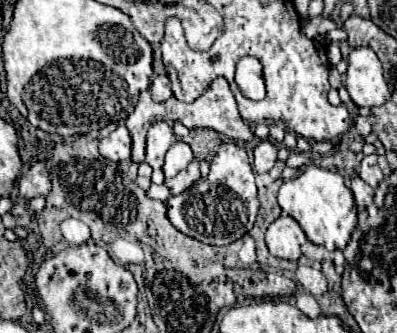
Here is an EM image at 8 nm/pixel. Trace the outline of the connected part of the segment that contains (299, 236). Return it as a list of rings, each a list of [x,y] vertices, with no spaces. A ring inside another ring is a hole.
[[[281,215],[279,219],[275,219],[269,225],[265,241],[267,241],[271,255],[275,255],[279,259],[297,261],[303,255],[301,245],[307,243],[307,237],[293,217]]]

